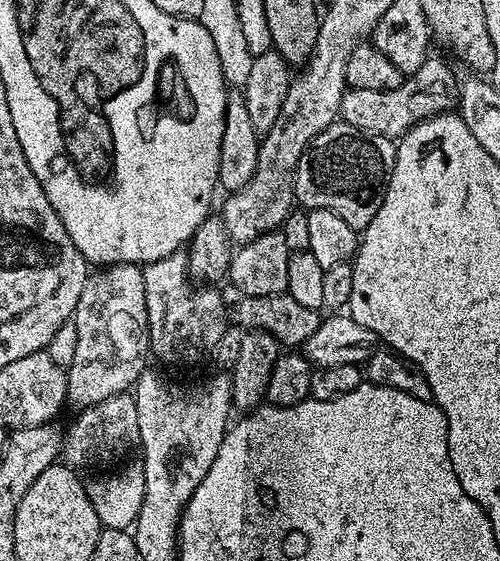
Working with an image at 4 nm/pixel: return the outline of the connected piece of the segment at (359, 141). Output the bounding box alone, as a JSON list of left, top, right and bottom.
[296,121,396,233]

